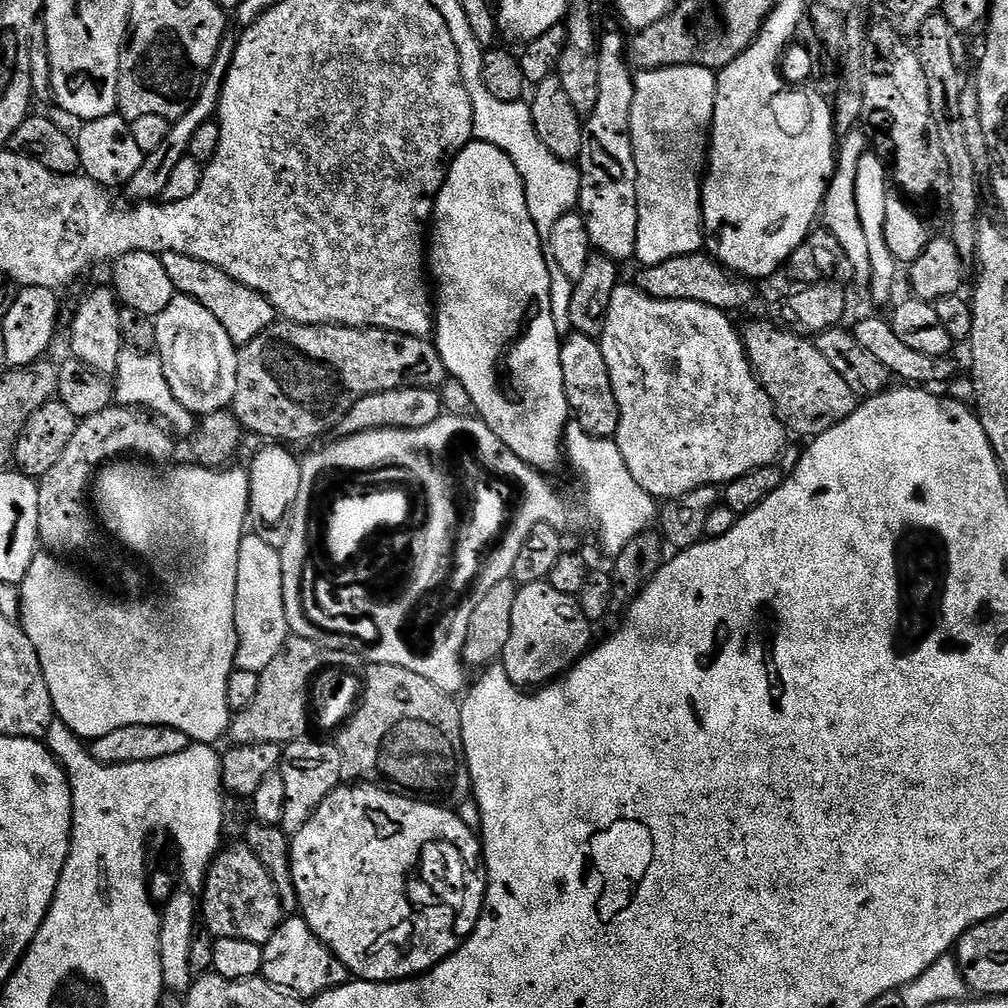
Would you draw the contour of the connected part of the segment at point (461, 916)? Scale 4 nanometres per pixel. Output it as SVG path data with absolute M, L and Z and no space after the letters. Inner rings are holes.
M355 782L347 788L341 786L335 788L333 792L324 799L322 806L318 806L318 810L314 810L314 814L310 818L310 822L306 822L306 826L302 826L302 830L298 830L298 834L291 837L292 842L292 877L294 878L294 890L296 897L300 903L299 915L303 916L305 922L310 926L310 930L314 930L314 934L318 934L318 938L322 938L322 942L328 947L331 952L339 958L345 966L348 967L349 973L357 980L374 980L377 982L387 982L390 980L406 980L414 976L420 975L421 972L428 972L438 962L442 962L450 954L454 954L464 941L472 935L474 926L478 922L480 912L484 909L484 890L486 887L486 869L482 863L482 840L475 831L466 826L462 822L457 813L451 807L441 806L435 802L429 802L424 798L413 798L408 794L401 794L396 790L389 790L384 786L377 786L371 782Z

